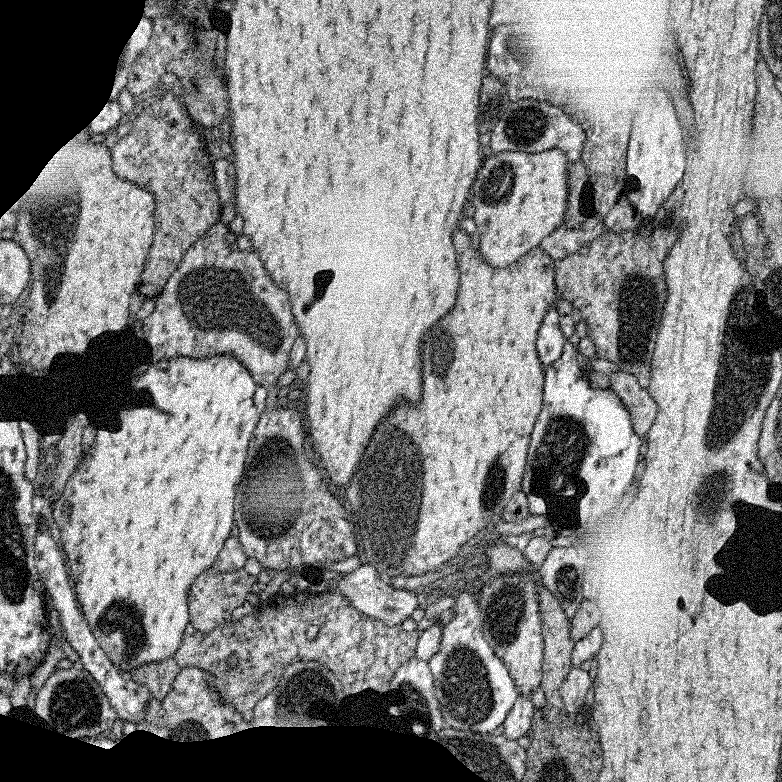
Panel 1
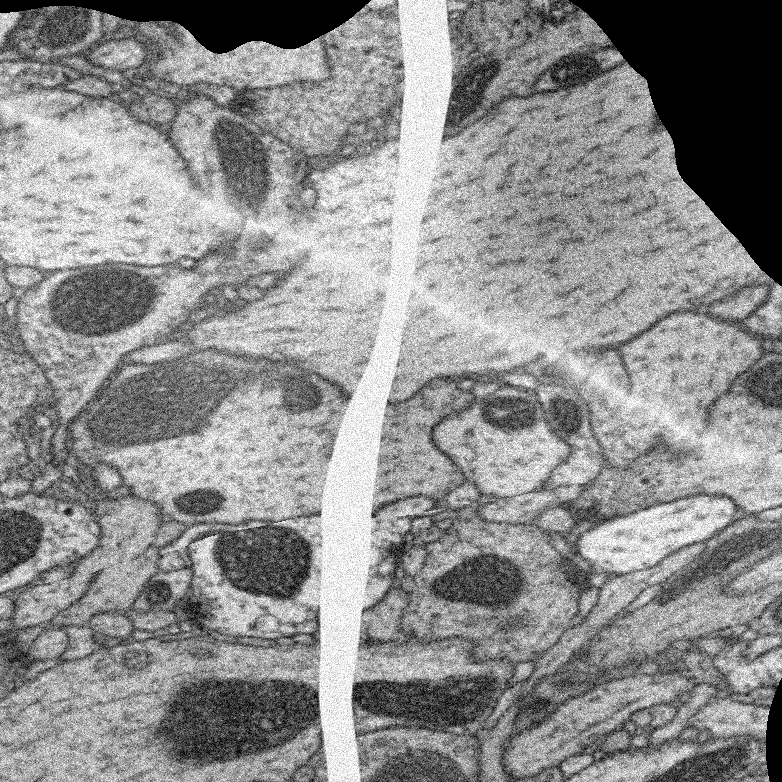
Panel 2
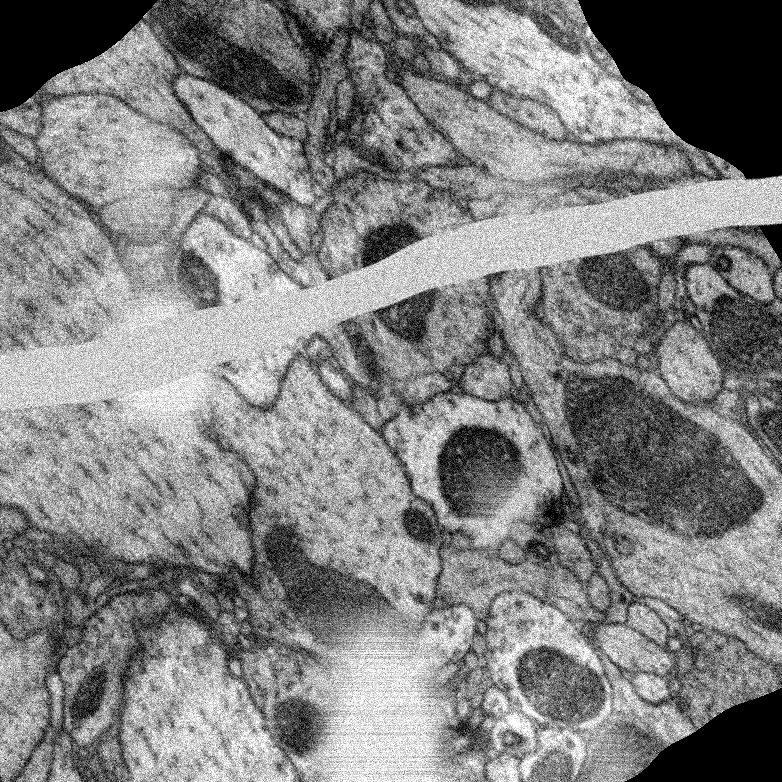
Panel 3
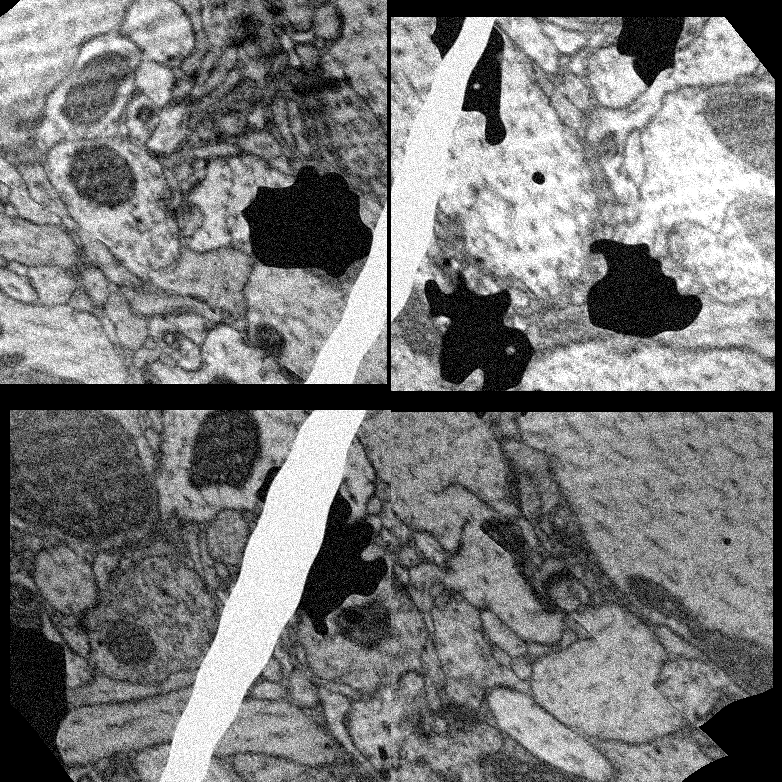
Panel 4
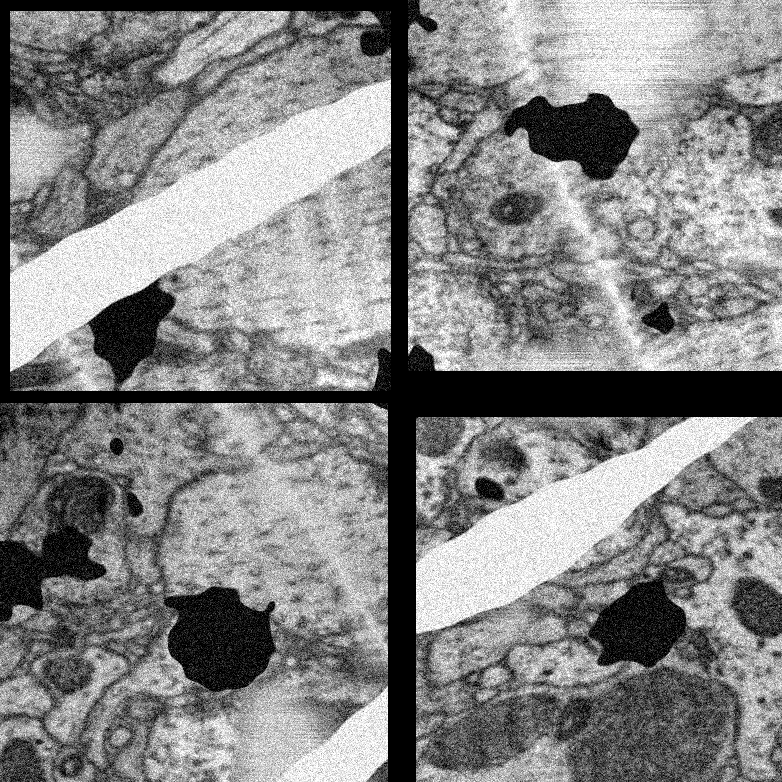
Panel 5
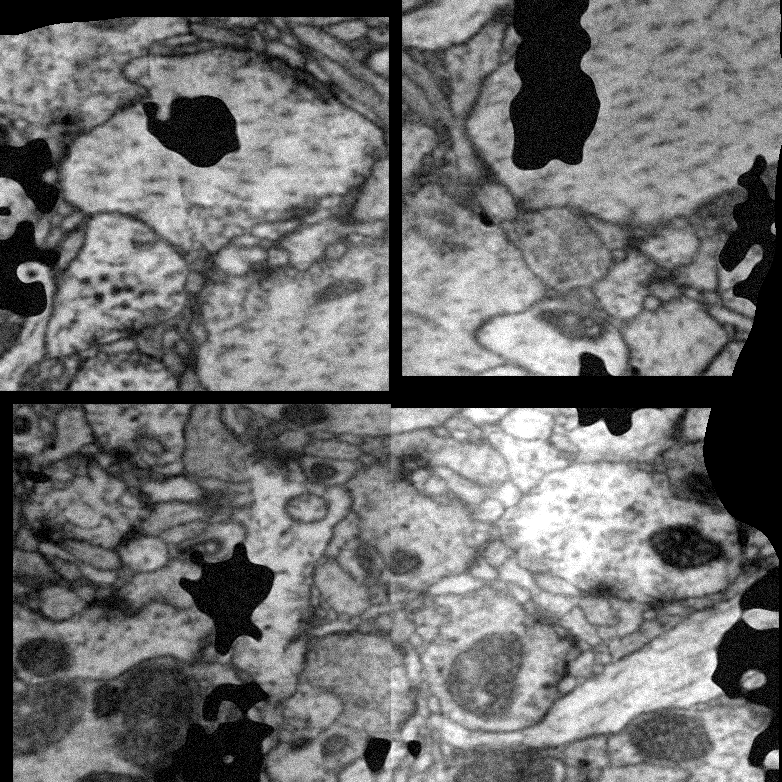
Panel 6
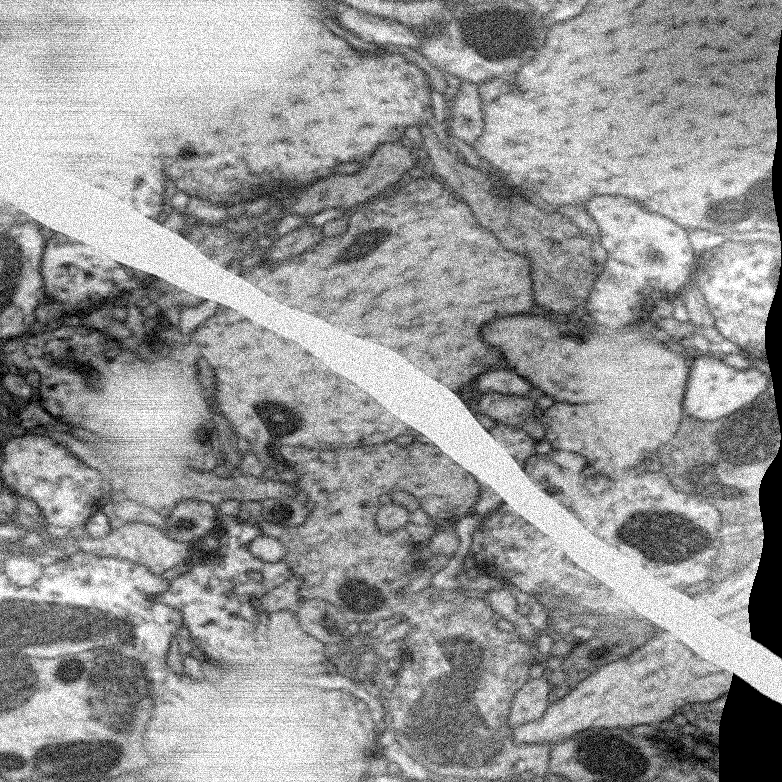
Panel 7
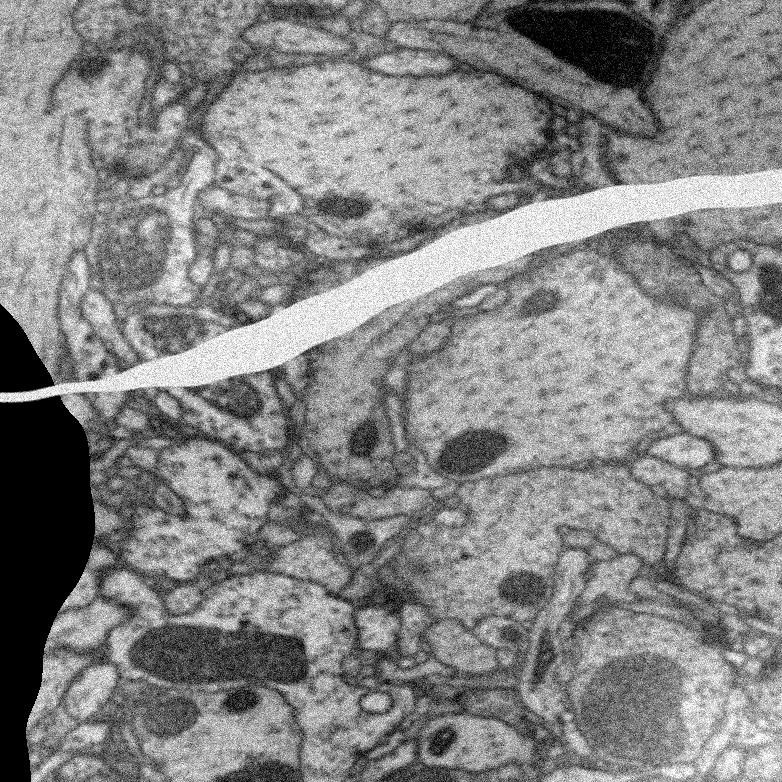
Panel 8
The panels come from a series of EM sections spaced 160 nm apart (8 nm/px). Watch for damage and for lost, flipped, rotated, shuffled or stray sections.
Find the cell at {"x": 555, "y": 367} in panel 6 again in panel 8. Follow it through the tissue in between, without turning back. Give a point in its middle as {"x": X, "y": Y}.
{"x": 745, "y": 432}

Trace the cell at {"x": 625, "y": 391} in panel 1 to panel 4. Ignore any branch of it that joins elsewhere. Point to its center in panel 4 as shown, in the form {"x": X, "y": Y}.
{"x": 226, "y": 536}

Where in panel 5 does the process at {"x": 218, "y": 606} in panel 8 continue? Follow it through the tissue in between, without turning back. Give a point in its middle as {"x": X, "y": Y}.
{"x": 569, "y": 662}

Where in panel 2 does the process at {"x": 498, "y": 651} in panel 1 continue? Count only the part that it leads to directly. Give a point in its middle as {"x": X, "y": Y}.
{"x": 34, "y": 608}

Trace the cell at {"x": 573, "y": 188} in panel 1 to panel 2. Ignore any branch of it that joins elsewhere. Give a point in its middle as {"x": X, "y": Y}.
{"x": 519, "y": 506}

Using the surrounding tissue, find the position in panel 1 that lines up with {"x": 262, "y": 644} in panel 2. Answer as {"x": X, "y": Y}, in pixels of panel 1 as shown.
{"x": 643, "y": 490}

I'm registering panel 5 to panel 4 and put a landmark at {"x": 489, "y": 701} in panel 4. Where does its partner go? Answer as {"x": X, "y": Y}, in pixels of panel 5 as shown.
{"x": 683, "y": 108}

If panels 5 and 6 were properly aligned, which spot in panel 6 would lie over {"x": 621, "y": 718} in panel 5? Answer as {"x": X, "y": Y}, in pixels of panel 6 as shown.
{"x": 147, "y": 696}

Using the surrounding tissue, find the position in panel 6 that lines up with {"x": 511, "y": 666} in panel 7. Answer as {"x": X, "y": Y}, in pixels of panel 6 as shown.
{"x": 564, "y": 645}

